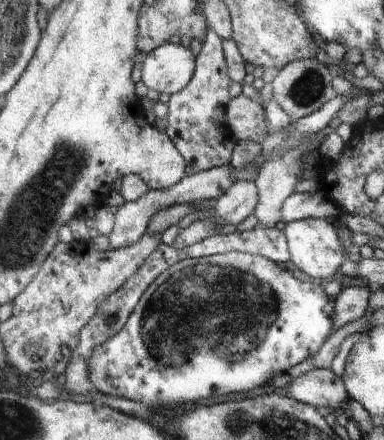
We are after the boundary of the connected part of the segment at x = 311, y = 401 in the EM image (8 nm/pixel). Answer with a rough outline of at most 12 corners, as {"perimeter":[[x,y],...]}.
{"perimeter":[[324,368],[292,378],[281,392],[342,411],[344,381]]}

